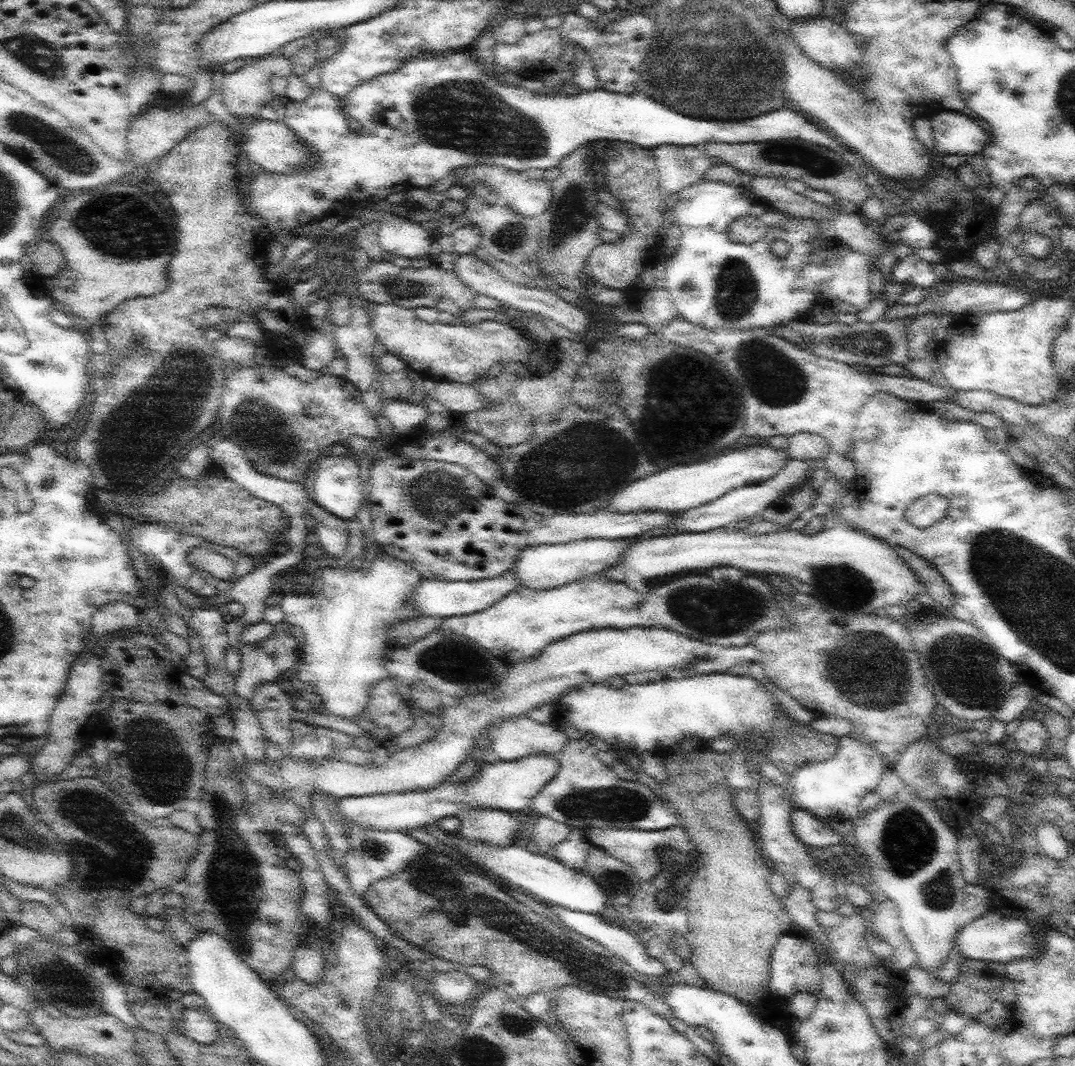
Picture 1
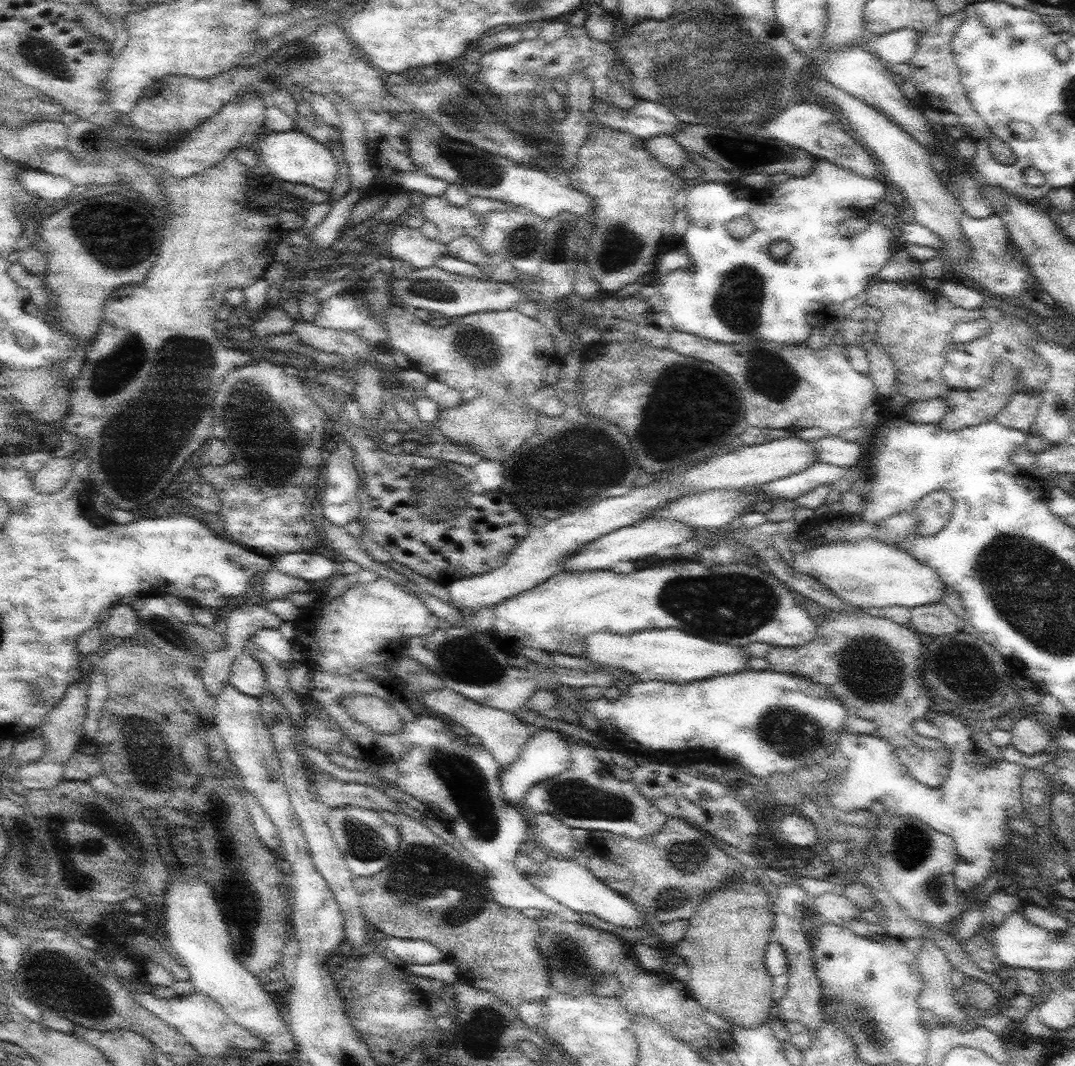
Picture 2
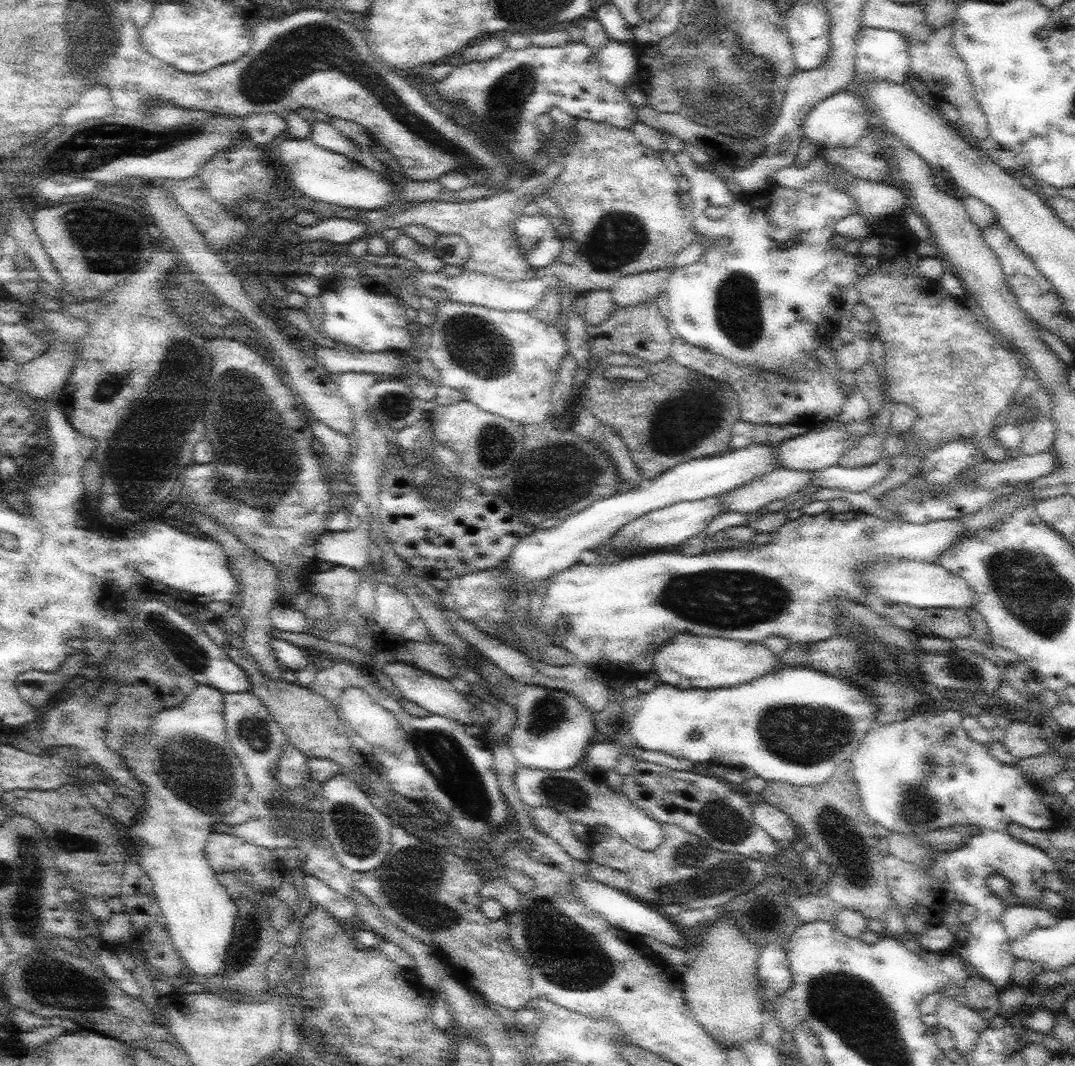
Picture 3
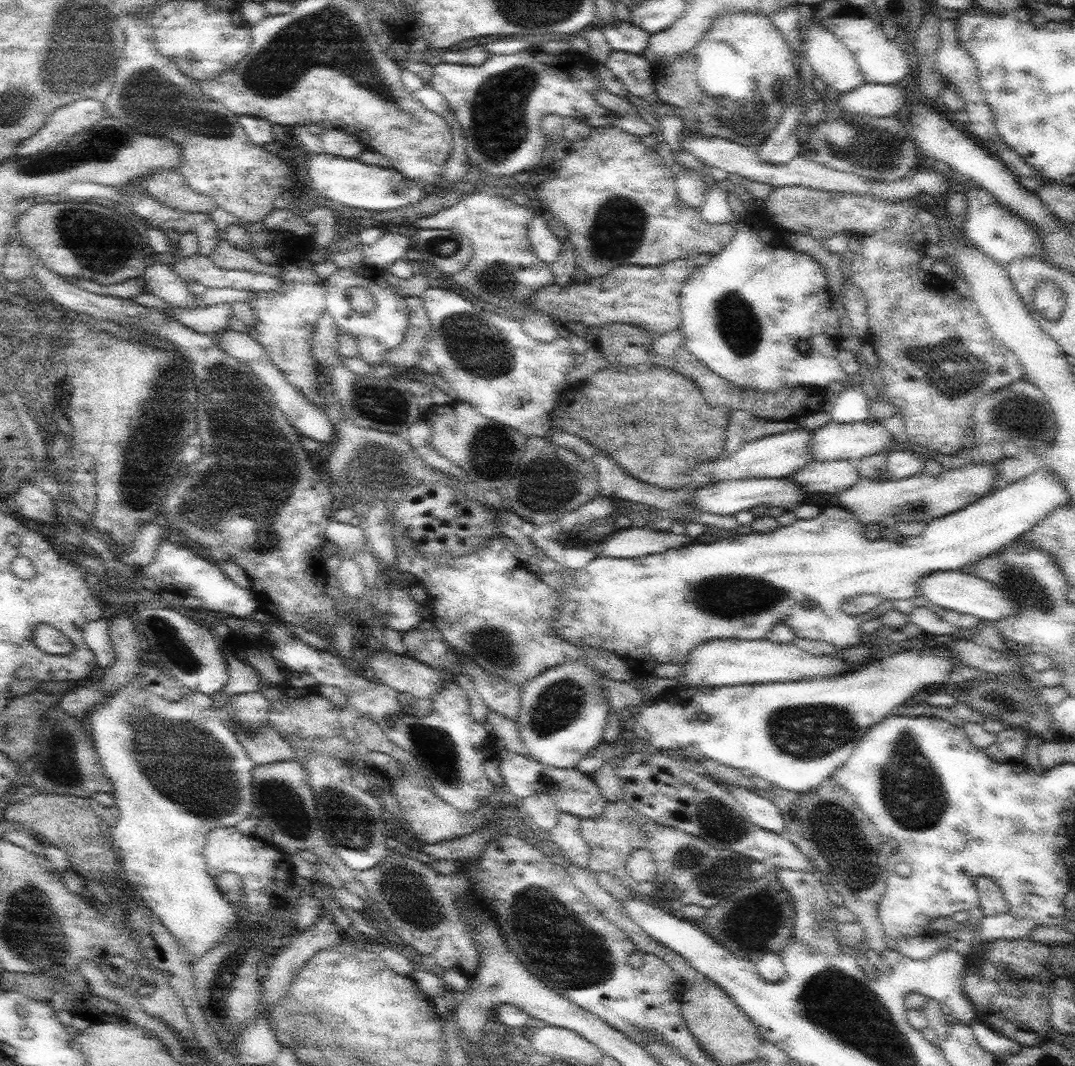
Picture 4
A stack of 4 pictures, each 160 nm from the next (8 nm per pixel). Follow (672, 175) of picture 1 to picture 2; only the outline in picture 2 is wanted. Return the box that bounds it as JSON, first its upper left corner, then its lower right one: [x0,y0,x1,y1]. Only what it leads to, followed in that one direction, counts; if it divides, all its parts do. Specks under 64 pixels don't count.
[644,135,692,175]

